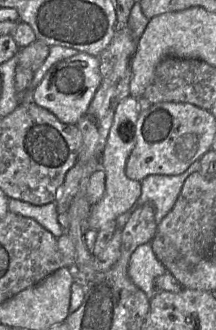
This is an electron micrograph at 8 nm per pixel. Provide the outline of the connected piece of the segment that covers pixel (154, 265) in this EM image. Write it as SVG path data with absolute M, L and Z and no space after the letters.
M151 243L138 246L130 257L128 275L132 282L150 298L156 292L155 279L167 272L156 258Z

